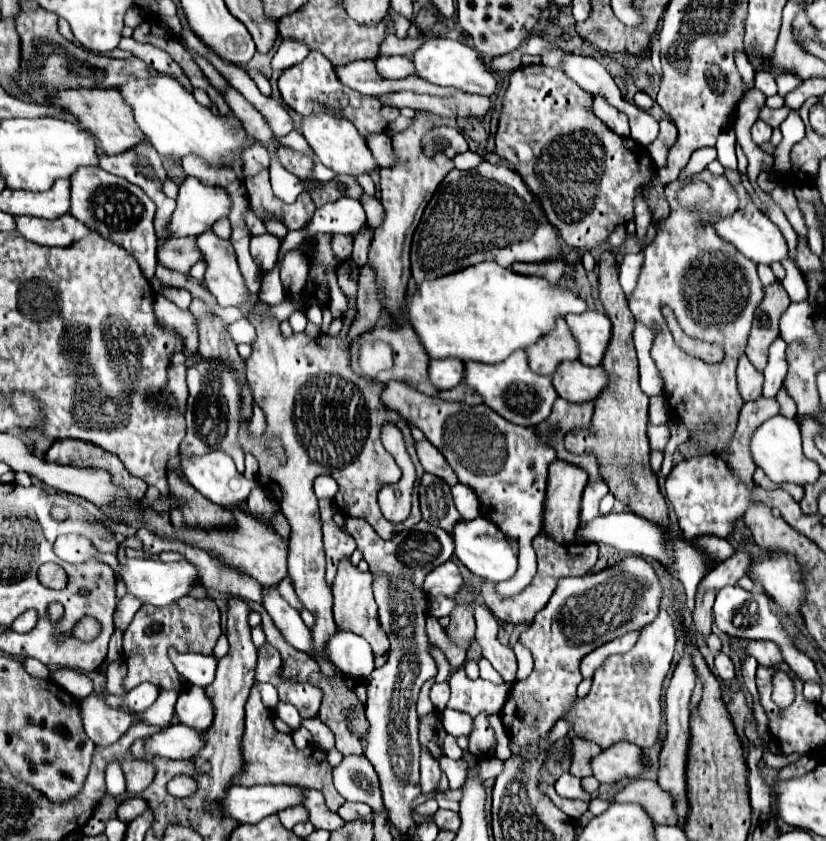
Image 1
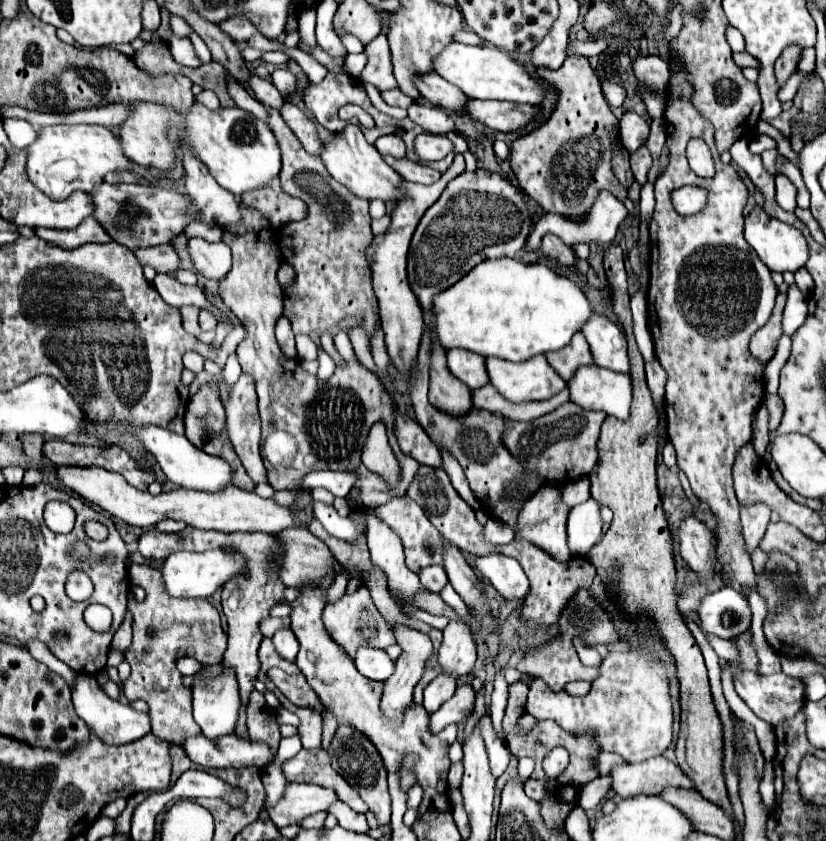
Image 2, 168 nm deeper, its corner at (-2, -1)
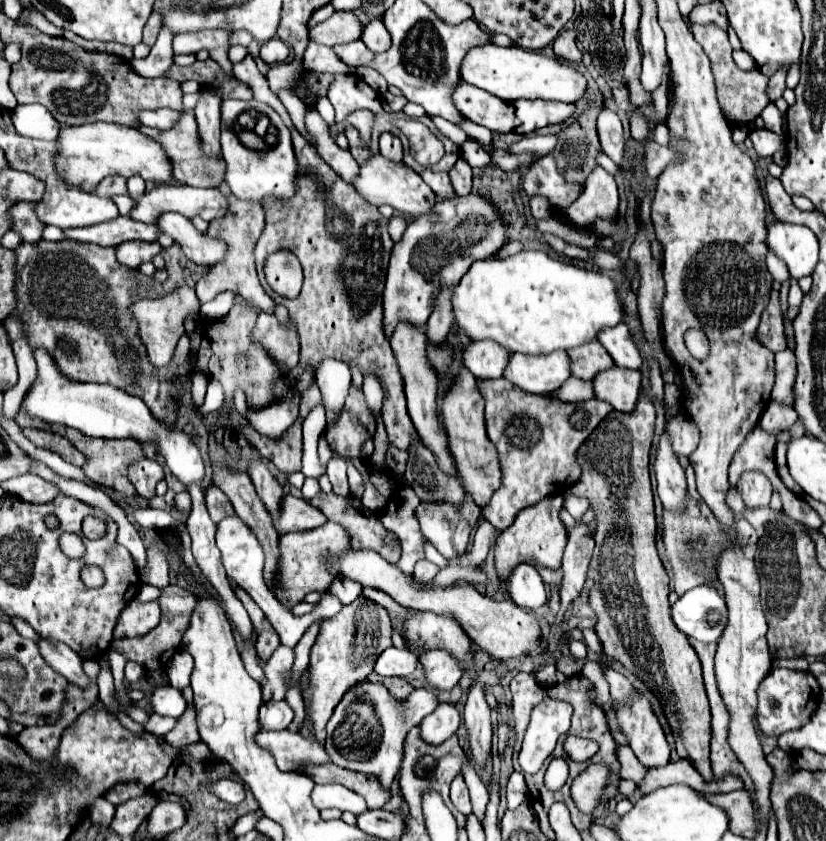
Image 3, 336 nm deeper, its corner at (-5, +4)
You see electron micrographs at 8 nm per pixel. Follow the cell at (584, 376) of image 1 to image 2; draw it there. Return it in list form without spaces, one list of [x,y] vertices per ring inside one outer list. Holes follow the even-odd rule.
[[[586,365],[568,381],[570,397],[580,407],[604,411],[616,419],[628,419],[632,401],[632,379],[604,367]]]

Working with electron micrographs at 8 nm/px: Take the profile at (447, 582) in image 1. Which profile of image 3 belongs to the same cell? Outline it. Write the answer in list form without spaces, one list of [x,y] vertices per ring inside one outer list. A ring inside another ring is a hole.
[[[419,560],[417,566],[415,566],[413,576],[415,576],[417,582],[429,584],[429,582],[433,582],[433,578],[437,576],[437,572],[439,572],[439,566],[437,566],[437,564],[433,564],[433,562],[429,562],[429,560]]]

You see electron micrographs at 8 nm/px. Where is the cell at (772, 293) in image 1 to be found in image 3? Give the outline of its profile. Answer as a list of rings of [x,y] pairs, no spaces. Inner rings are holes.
[[[771,290],[771,300],[769,300],[767,308],[763,310],[757,338],[763,346],[767,346],[773,352],[787,348],[785,336],[783,336],[783,314],[781,314],[781,302],[779,302],[777,290]]]

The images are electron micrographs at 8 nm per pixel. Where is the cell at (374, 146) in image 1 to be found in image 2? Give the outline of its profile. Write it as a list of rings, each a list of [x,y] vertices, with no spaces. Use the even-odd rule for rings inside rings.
[[[384,157],[384,161],[386,161],[390,167],[394,167],[406,181],[412,181],[412,183],[432,185],[432,183],[436,183],[436,181],[442,177],[440,171],[436,171],[436,169],[432,169],[432,167],[428,167],[428,165],[412,163],[412,161],[408,161],[406,157],[402,157],[402,159]]]

